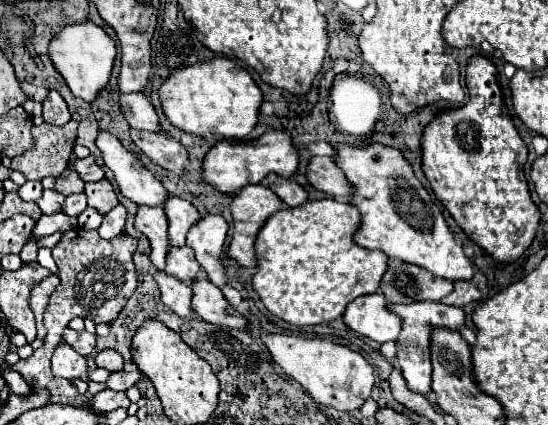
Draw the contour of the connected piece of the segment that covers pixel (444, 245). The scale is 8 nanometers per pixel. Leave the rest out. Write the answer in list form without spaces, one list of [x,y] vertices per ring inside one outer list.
[[[331,143],[331,147],[335,149],[333,161],[343,169],[351,185],[351,205],[361,213],[361,225],[353,235],[359,247],[381,249],[387,257],[421,265],[449,281],[473,277],[471,259],[465,257],[463,249],[455,243],[441,209],[413,175],[411,163],[399,149],[381,143],[371,143],[367,147]]]

